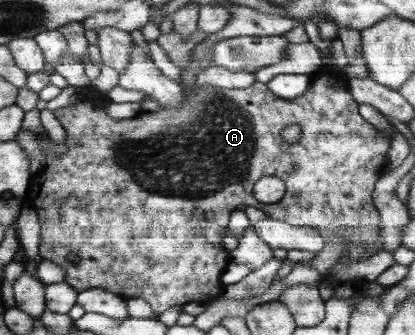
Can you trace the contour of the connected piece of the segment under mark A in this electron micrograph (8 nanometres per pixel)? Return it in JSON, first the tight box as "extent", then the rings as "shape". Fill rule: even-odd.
{"extent":[27,75,392,314],"shape":[[[322,75],[320,77],[313,76],[309,88],[294,99],[282,99],[277,96],[270,88],[262,82],[256,82],[250,87],[242,88],[223,88],[218,86],[203,85],[196,87],[195,90],[187,89],[185,100],[179,108],[168,108],[156,112],[140,112],[130,119],[112,119],[109,112],[106,111],[108,99],[101,96],[99,91],[88,85],[84,87],[82,96],[76,103],[55,109],[54,115],[66,130],[66,134],[60,137],[36,133],[41,141],[42,151],[46,154],[47,163],[38,171],[30,181],[30,187],[27,194],[27,202],[34,206],[37,211],[37,216],[40,222],[40,255],[42,259],[55,263],[60,266],[65,273],[64,283],[67,283],[72,289],[77,292],[84,291],[90,288],[102,288],[124,299],[131,297],[139,297],[148,302],[152,312],[161,314],[169,310],[175,305],[180,305],[194,301],[200,301],[208,306],[212,301],[215,301],[224,292],[224,286],[221,283],[221,275],[224,273],[225,267],[230,263],[230,253],[222,246],[222,238],[227,231],[227,225],[230,219],[230,213],[236,210],[238,205],[254,206],[260,208],[267,217],[276,218],[285,221],[293,226],[312,226],[318,228],[324,241],[334,237],[340,237],[350,241],[348,251],[341,256],[342,259],[336,263],[331,270],[329,285],[342,285],[344,282],[356,283],[358,287],[368,281],[356,280],[354,277],[348,278],[345,275],[345,269],[351,260],[361,260],[378,253],[381,249],[381,241],[379,241],[379,213],[373,202],[372,193],[375,189],[375,183],[382,175],[384,165],[386,165],[386,154],[391,146],[392,137],[382,135],[371,123],[368,123],[359,114],[359,103],[350,92],[350,87],[344,85],[344,79],[334,79],[334,75]],[[290,124],[300,126],[302,135],[300,139],[290,145],[286,143],[281,136],[281,131]],[[49,139],[53,144],[66,144],[67,151],[62,155],[57,152],[52,152],[48,147]],[[276,176],[285,183],[286,191],[284,197],[276,203],[262,203],[253,197],[254,184],[261,177]],[[194,209],[202,209],[204,216],[202,219],[195,218]],[[71,253],[80,256],[78,262],[68,262],[66,257]]]}

